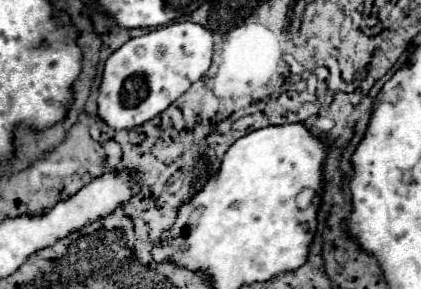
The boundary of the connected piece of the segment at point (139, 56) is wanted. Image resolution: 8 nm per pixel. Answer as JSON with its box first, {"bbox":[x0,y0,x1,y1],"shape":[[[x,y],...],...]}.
{"bbox":[96,22,212,130],"shape":[[[194,22],[160,26],[128,40],[108,56],[96,96],[98,116],[112,130],[130,130],[152,120],[200,80],[212,60],[212,34]]]}

